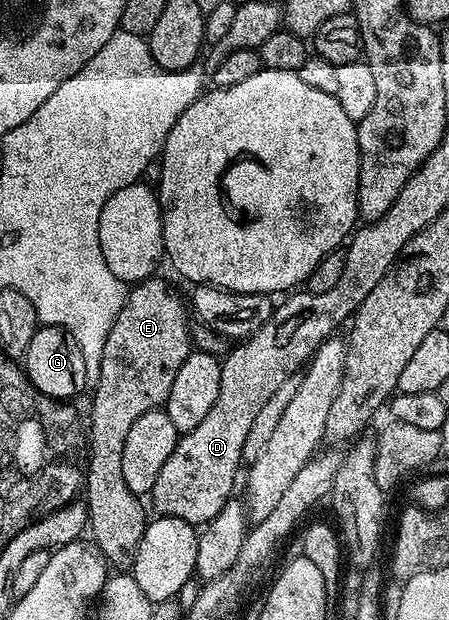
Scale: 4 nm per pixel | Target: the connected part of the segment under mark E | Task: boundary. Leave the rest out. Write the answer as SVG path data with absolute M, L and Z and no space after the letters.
M151 278L133 285L126 293L126 305L120 310L116 322L112 322L112 330L108 330L108 342L104 342L104 358L100 362L100 382L93 385L92 414L88 418L88 452L90 458L84 464L84 503L88 510L88 532L93 543L98 545L107 565L114 570L133 569L136 562L136 550L140 546L140 538L144 538L144 530L148 523L148 515L142 509L143 501L128 490L124 482L124 473L120 461L124 459L124 438L128 438L128 430L132 430L136 418L140 414L148 414L154 408L162 408L168 398L168 390L172 390L172 381L180 371L184 358L192 350L192 332L190 336L190 320L187 305L170 289L166 280Z

